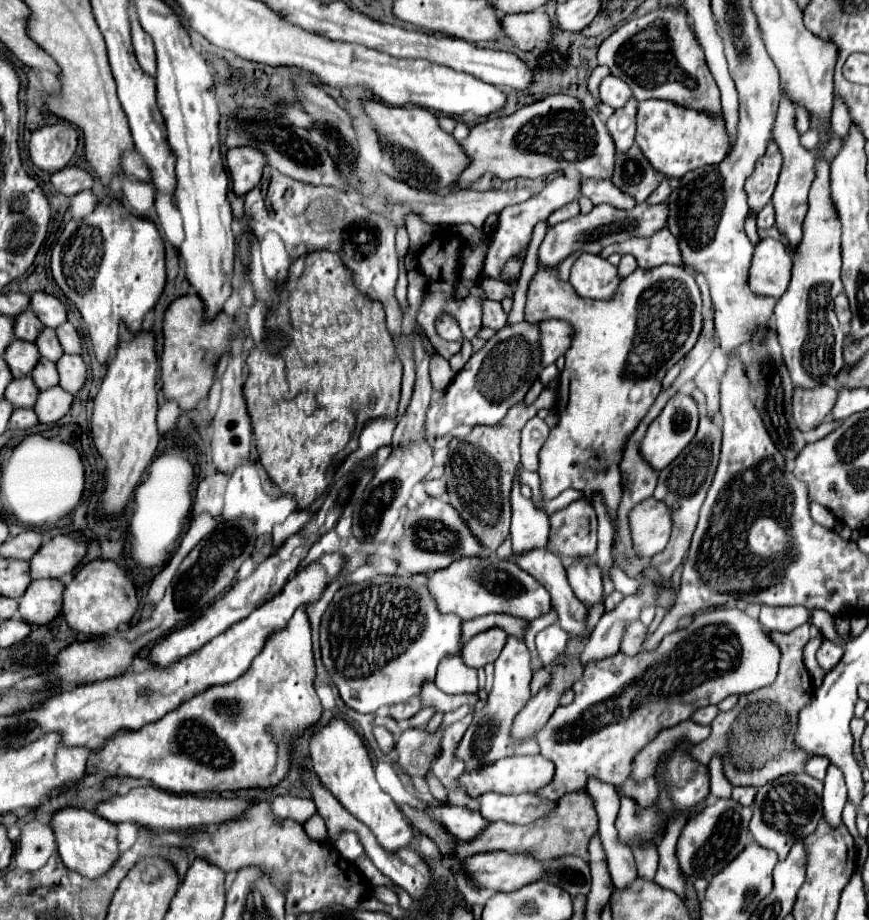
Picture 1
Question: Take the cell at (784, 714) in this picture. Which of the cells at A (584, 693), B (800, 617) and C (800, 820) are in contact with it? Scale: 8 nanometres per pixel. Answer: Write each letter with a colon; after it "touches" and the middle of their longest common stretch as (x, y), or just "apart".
A: touches (778, 666)
B: touches (790, 630)
C: touches (779, 776)

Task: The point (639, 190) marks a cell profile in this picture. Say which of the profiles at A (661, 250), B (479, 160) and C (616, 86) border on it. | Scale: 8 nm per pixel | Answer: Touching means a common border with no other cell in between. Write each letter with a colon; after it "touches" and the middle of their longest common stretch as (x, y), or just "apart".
A: apart
B: touches (613, 166)
C: apart

